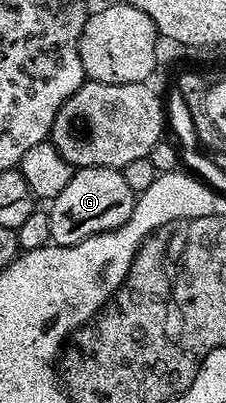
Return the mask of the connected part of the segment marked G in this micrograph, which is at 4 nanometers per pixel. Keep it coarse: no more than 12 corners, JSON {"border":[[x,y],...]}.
{"border":[[76,169],[47,206],[51,244],[122,227],[123,172]]}

